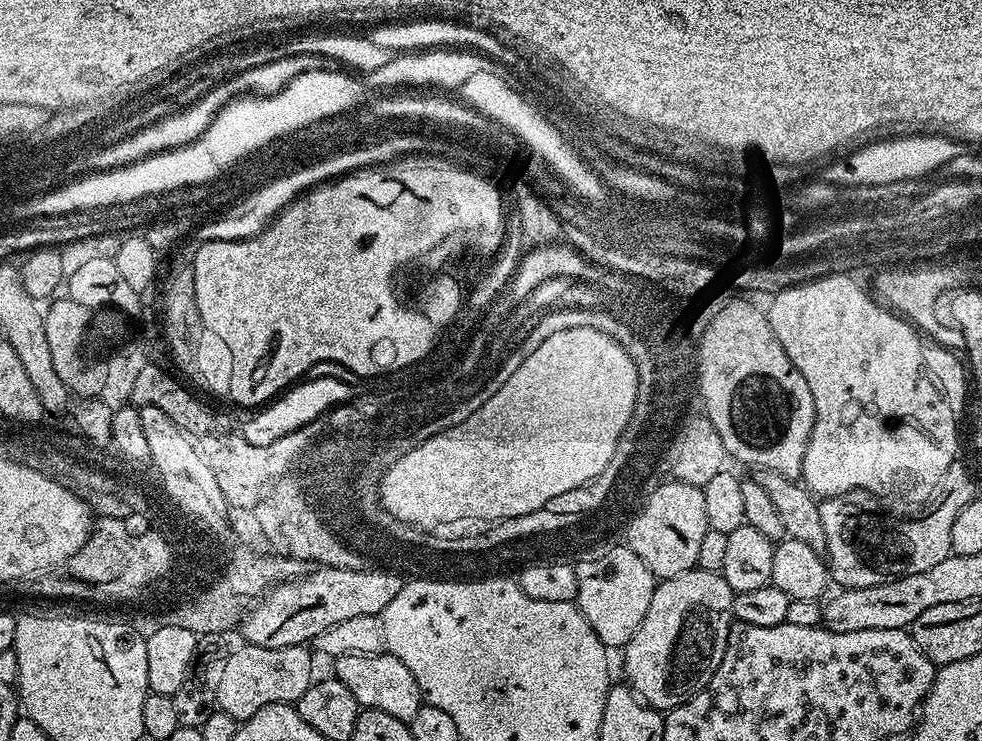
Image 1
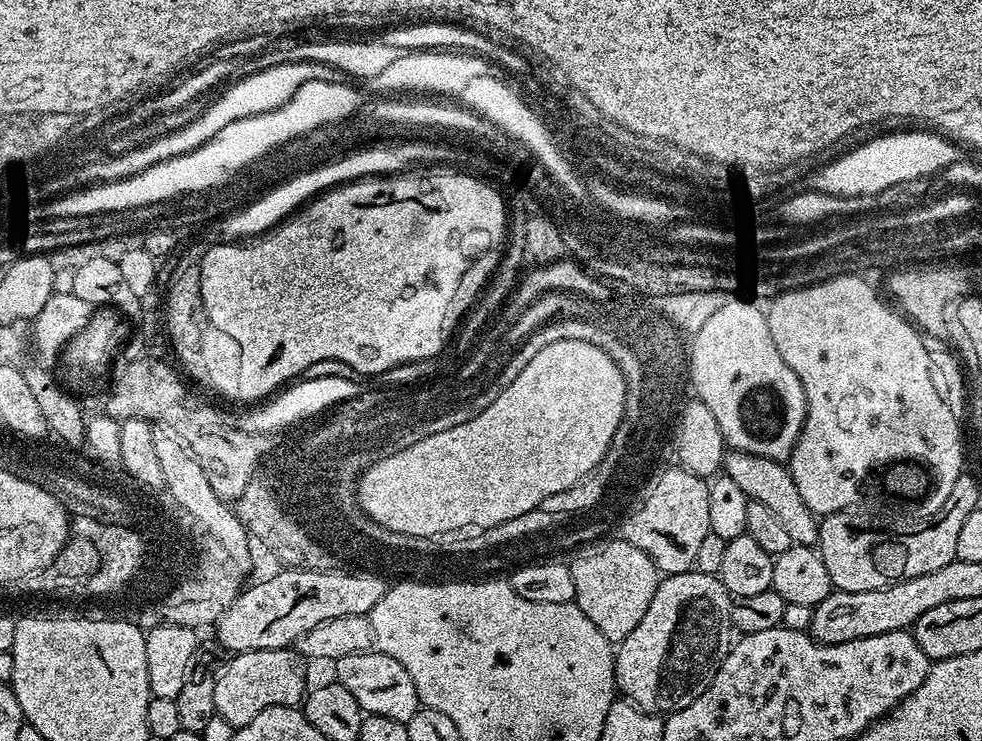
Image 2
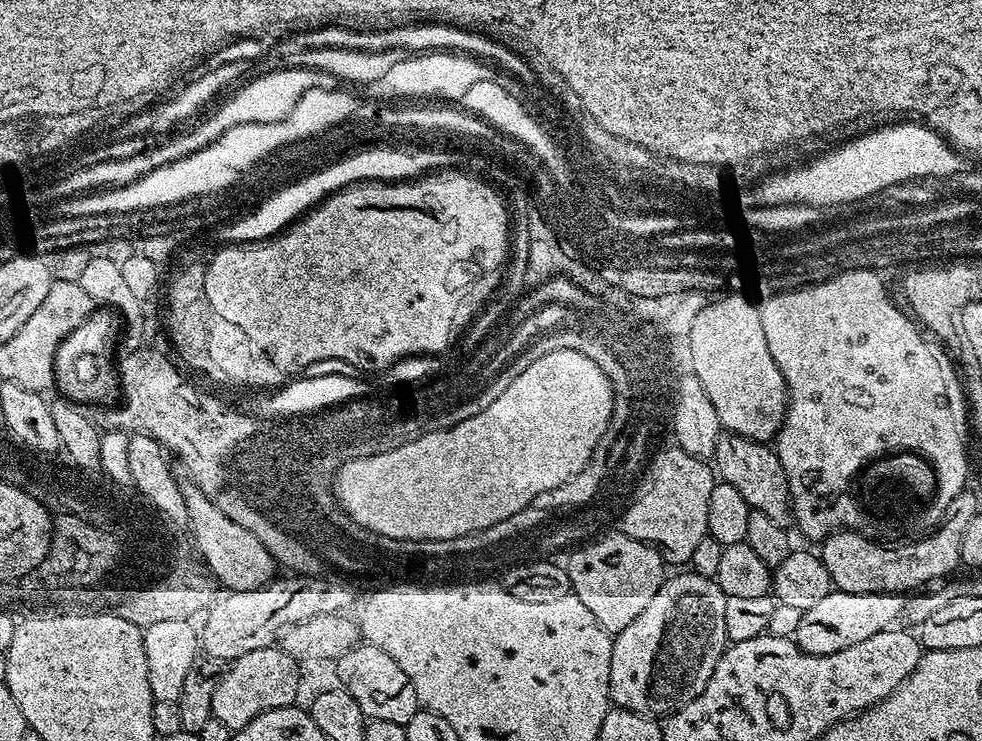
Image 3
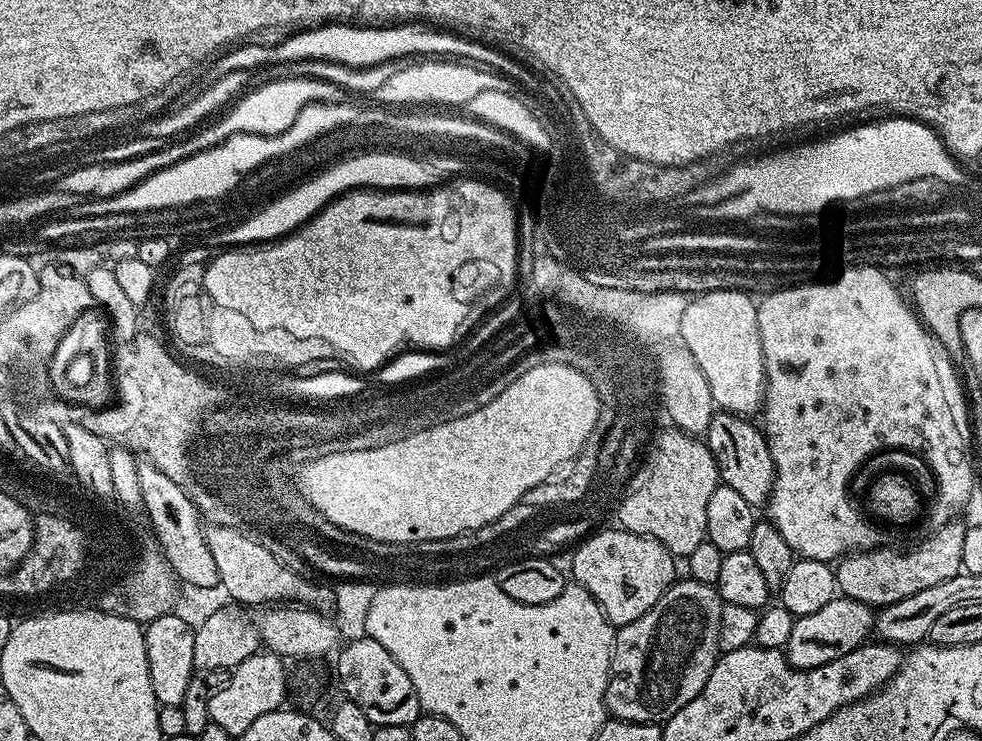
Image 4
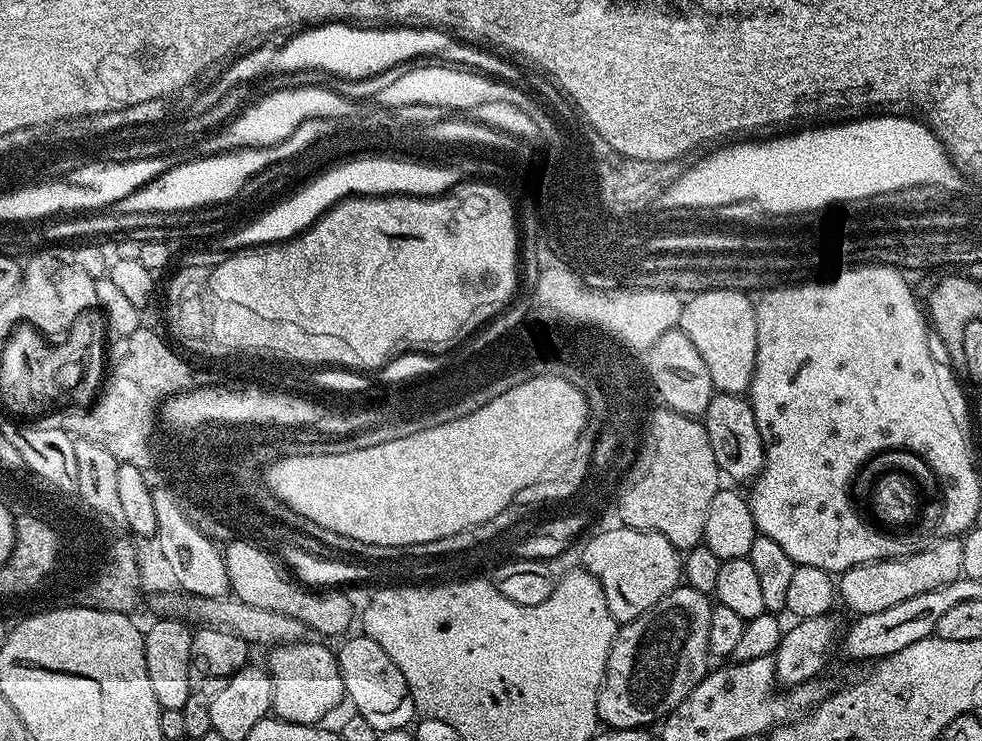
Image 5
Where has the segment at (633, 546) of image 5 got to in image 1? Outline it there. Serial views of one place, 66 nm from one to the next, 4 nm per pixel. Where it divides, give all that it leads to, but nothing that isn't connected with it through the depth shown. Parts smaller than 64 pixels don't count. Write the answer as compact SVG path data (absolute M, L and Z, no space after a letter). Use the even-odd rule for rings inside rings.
M608 546L604 550L601 556L575 561L578 590L574 603L605 648L620 650L630 642L642 618L646 618L646 609L650 606L650 598L654 598L658 581L634 550L623 546Z

